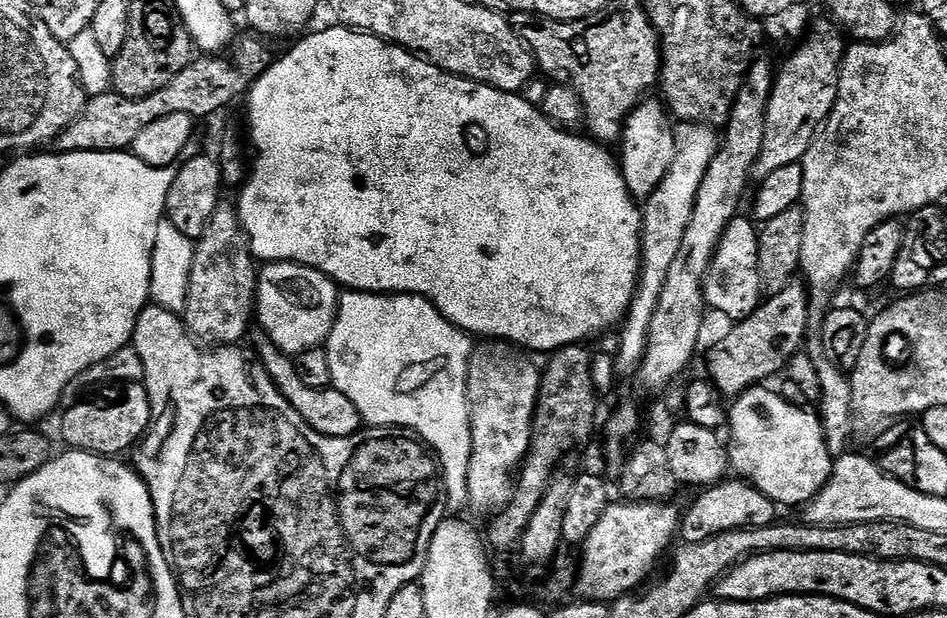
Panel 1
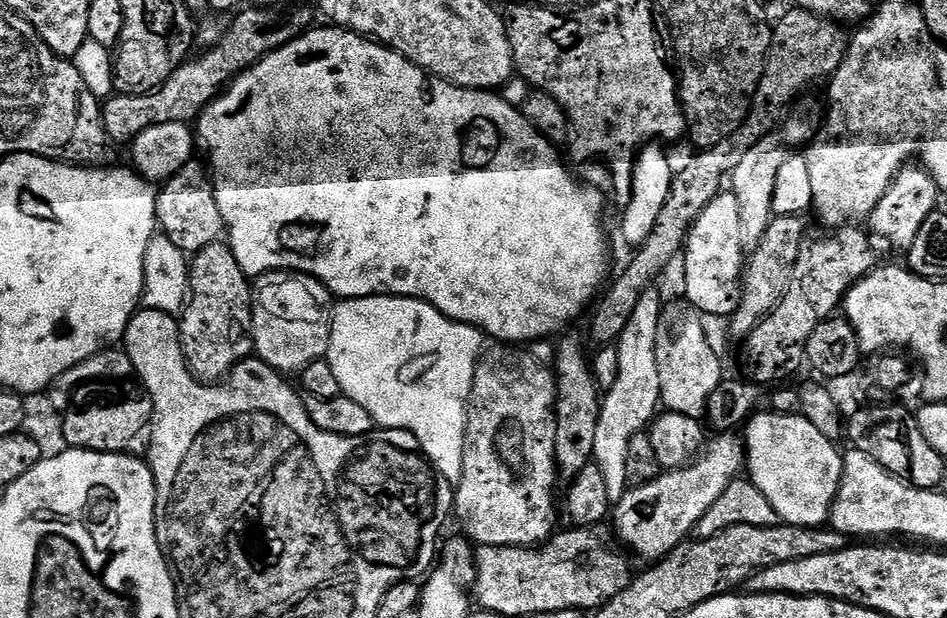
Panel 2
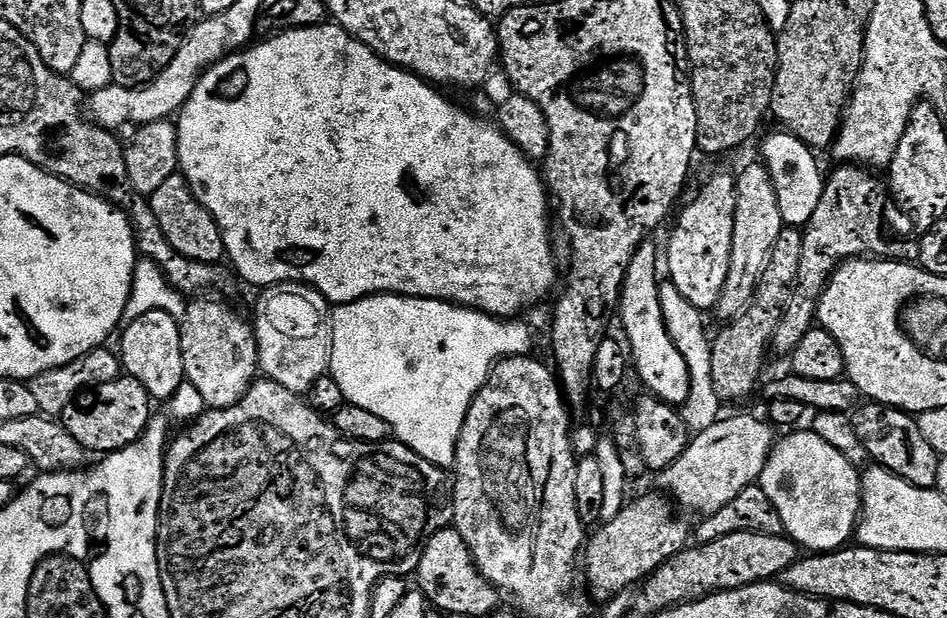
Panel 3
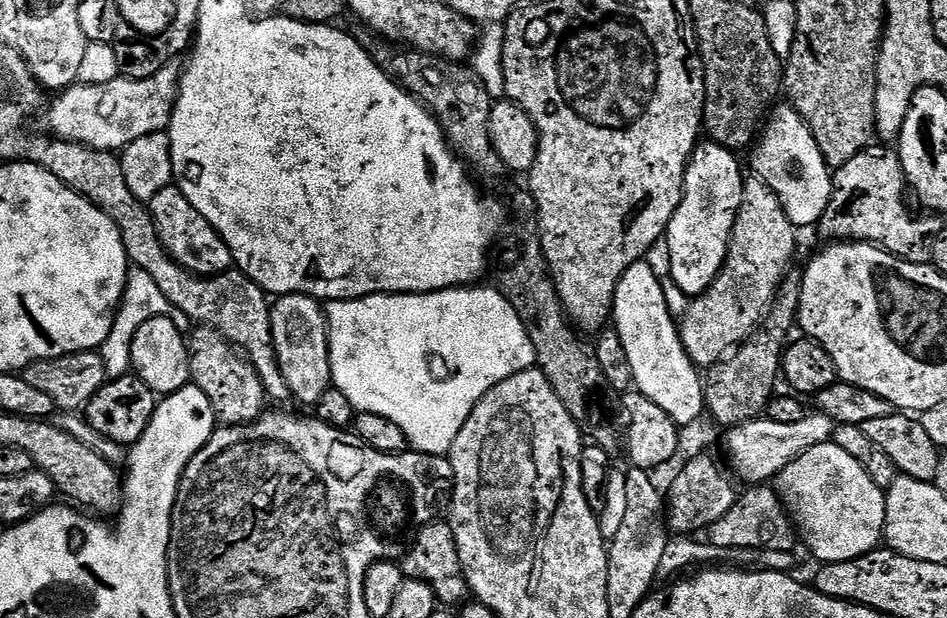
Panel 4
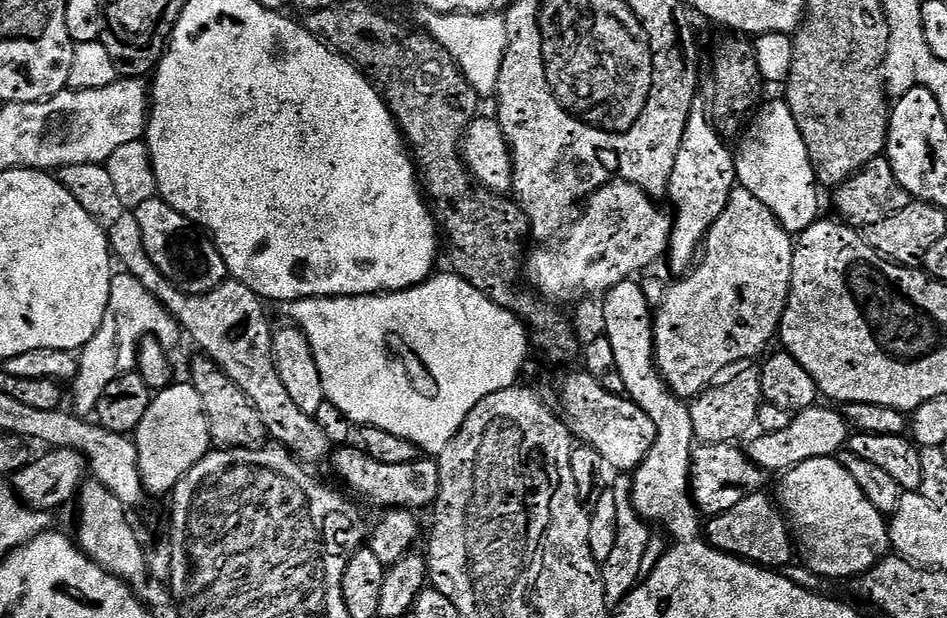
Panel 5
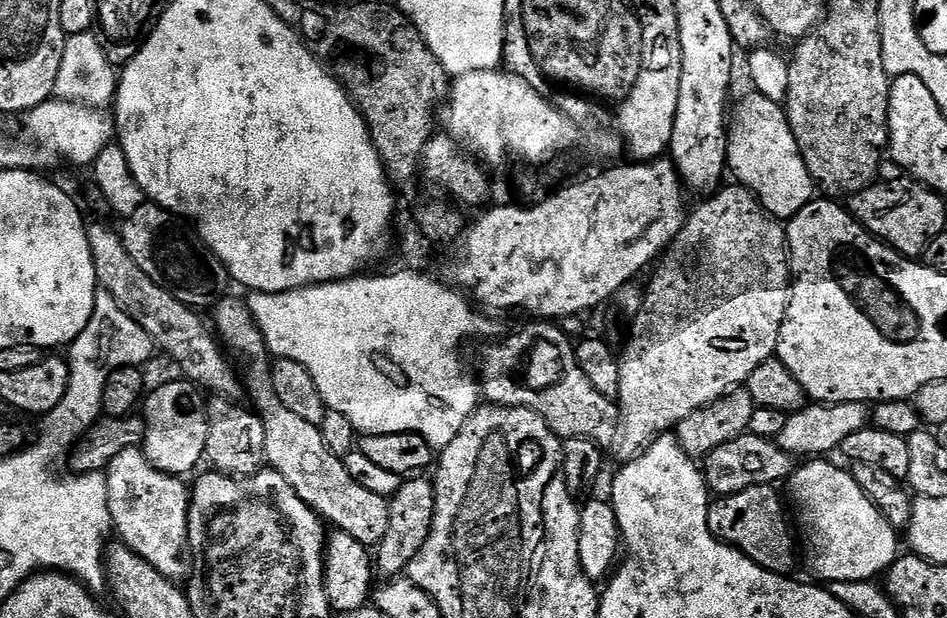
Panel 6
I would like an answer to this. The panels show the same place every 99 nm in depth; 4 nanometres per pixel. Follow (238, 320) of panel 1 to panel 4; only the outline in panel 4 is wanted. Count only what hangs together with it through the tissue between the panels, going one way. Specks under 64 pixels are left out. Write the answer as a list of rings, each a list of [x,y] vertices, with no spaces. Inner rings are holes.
[[[200,326],[191,333],[191,336],[186,344],[186,368],[190,373],[191,383],[200,388],[202,394],[206,394],[206,398],[210,400],[212,413],[221,425],[249,423],[265,407],[263,404],[264,400],[266,401],[264,385],[256,375],[255,368],[251,363],[245,362],[241,353],[219,332],[214,332],[207,326]]]

